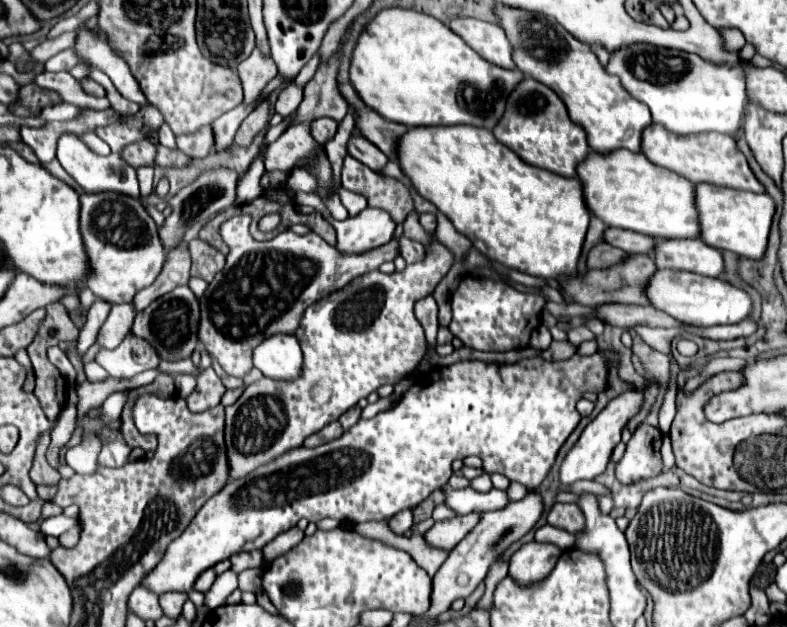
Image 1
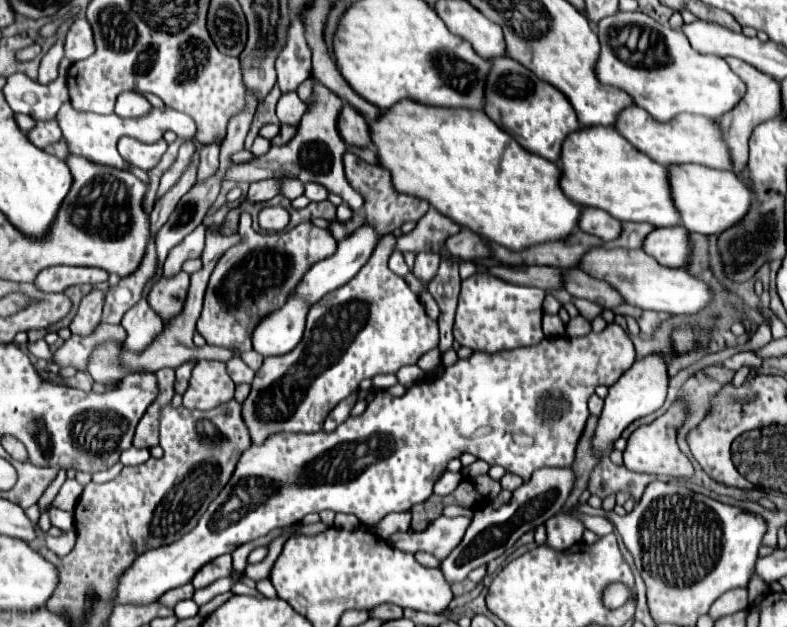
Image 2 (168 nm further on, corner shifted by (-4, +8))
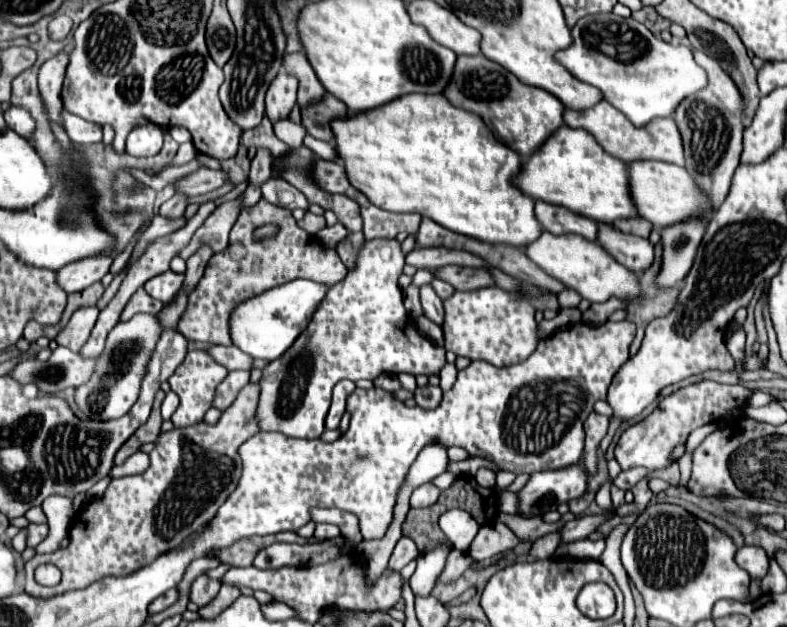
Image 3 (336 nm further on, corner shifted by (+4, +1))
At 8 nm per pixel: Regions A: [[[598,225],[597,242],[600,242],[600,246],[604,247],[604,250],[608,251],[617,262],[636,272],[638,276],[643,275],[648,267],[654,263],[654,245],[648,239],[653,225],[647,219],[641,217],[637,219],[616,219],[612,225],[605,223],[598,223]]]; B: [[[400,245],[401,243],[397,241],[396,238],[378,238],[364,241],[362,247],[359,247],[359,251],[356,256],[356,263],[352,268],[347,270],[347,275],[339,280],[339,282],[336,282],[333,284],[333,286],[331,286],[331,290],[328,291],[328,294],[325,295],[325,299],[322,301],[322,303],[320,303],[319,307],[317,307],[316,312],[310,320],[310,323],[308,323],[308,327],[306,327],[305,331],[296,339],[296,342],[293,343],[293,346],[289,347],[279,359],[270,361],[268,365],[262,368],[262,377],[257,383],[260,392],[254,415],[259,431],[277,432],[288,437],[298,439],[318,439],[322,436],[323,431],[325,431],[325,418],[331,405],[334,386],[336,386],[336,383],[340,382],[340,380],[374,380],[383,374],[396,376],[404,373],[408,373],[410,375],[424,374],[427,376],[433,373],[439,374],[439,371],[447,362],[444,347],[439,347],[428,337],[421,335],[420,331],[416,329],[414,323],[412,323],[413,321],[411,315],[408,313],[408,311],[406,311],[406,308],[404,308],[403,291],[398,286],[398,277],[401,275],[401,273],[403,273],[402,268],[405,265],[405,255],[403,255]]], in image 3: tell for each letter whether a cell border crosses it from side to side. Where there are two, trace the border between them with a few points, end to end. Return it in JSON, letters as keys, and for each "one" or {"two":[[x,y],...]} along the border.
{"A":{"two":[[610,225],[622,232],[647,238]]},"B":"one"}

